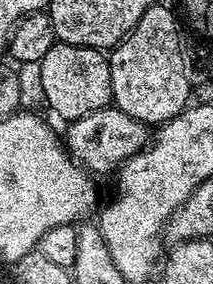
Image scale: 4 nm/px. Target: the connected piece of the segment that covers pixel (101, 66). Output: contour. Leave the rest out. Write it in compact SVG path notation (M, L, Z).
M56 41L55 46L45 52L39 64L47 101L46 109L57 117L64 118L64 123L73 123L81 116L89 116L89 112L97 112L112 105L111 63L104 51Z

